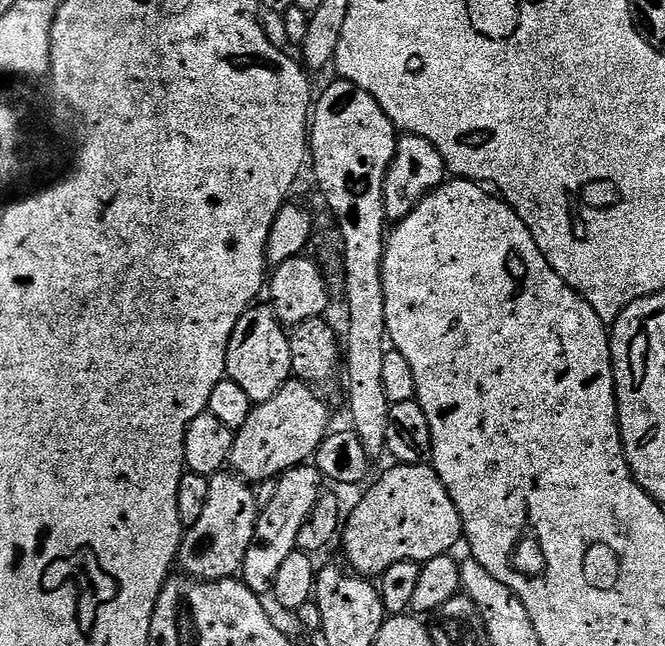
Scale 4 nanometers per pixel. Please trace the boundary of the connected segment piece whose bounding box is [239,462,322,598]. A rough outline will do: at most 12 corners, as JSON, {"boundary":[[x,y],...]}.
{"boundary":[[308,462],[276,480],[239,571],[264,598],[322,494]]}

